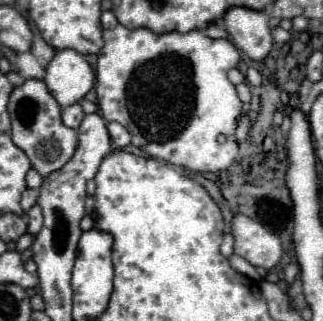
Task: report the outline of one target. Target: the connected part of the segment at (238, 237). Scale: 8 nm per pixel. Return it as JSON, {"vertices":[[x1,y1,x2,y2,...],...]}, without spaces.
{"vertices":[[234,214,232,236,234,254,246,258,252,266,272,270,282,258,280,238,244,214]]}

